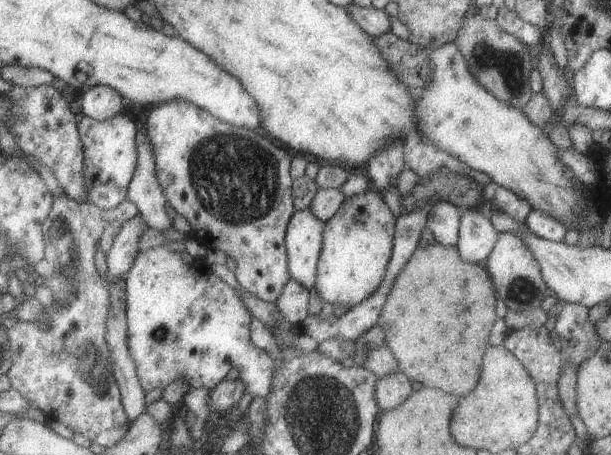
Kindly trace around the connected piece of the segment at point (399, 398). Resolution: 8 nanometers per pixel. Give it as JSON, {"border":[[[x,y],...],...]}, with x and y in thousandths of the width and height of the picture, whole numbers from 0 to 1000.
{"border":[[[661,818],[642,820],[619,837],[617,873],[625,905],[655,895],[678,864],[674,835]]]}

